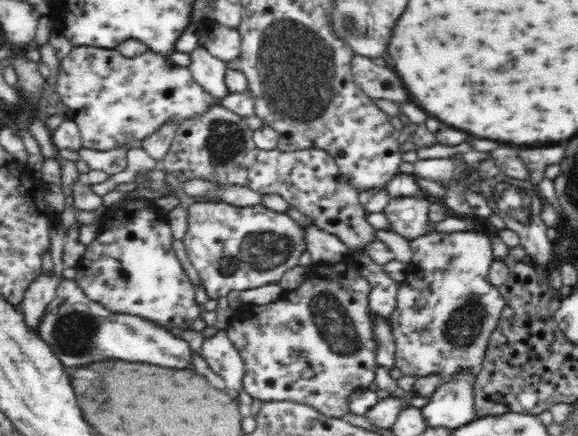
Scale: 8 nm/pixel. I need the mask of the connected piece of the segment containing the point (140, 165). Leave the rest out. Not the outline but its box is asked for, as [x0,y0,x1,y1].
[91,147,160,197]

